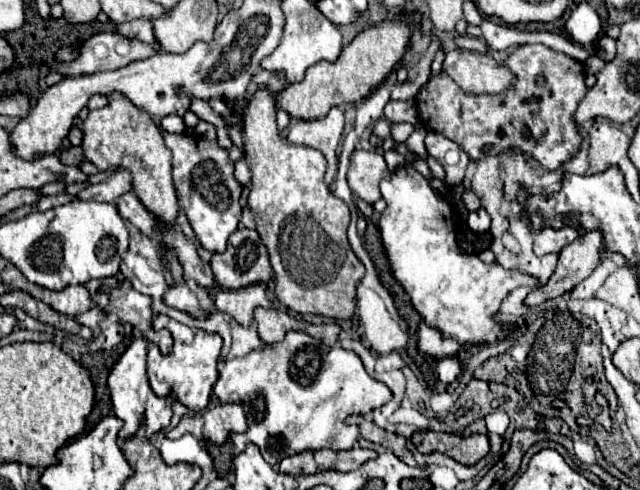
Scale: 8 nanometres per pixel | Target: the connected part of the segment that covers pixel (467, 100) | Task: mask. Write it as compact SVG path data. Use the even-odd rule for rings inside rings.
M543 44L517 46L503 64L517 76L517 84L507 94L463 94L443 72L429 78L415 96L421 124L459 144L471 160L479 160L487 154L501 154L515 146L527 150L527 154L547 170L559 168L579 150L581 136L571 116L587 92L585 64Z

